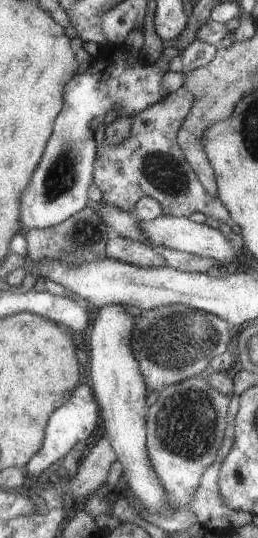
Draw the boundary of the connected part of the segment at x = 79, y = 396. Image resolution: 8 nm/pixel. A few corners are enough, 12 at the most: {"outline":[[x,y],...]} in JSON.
{"outline":[[88,384],[50,416],[44,447],[21,470],[44,479],[72,446],[93,436]]}

